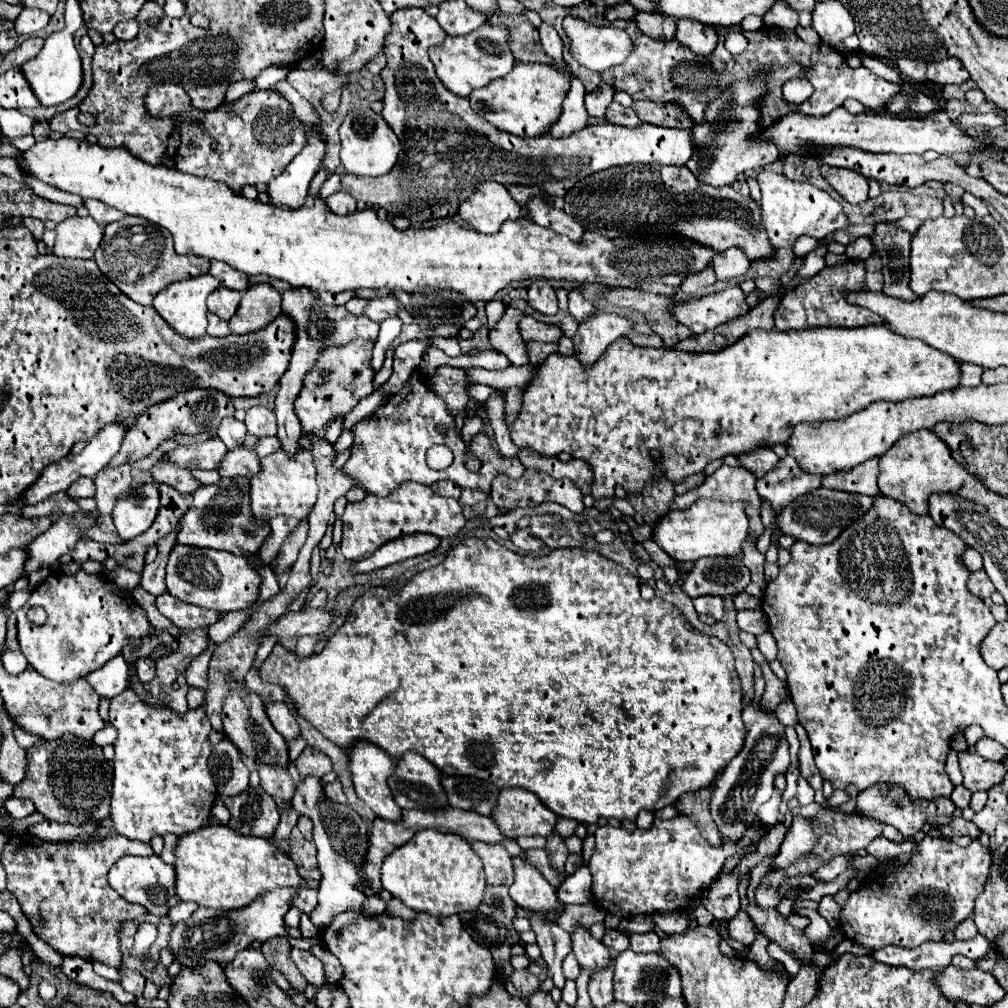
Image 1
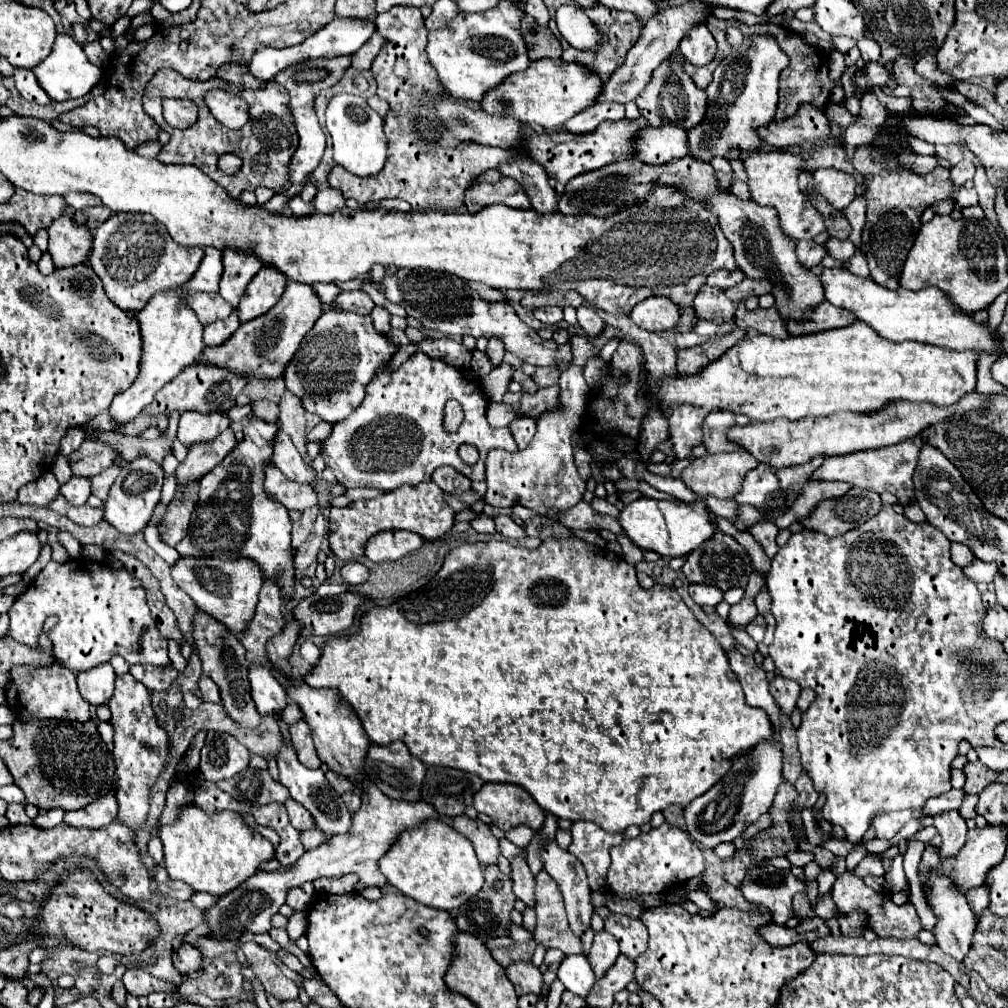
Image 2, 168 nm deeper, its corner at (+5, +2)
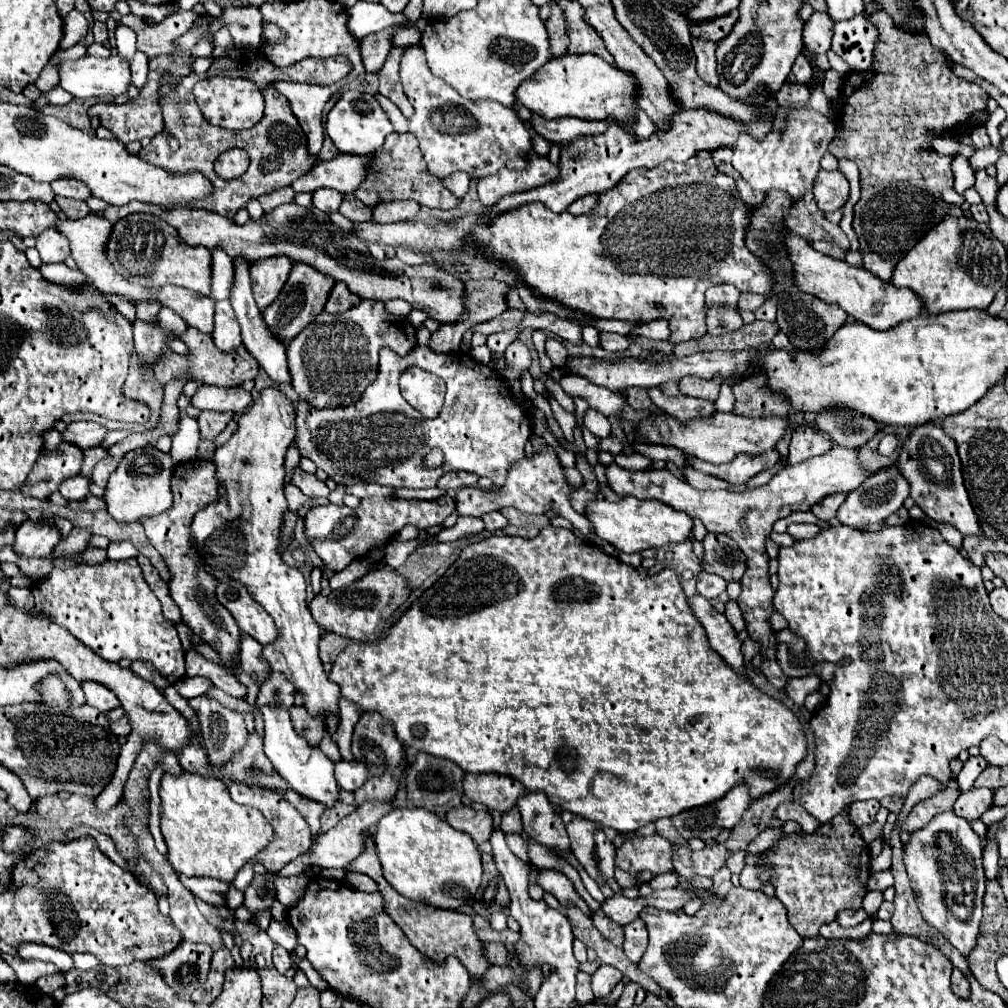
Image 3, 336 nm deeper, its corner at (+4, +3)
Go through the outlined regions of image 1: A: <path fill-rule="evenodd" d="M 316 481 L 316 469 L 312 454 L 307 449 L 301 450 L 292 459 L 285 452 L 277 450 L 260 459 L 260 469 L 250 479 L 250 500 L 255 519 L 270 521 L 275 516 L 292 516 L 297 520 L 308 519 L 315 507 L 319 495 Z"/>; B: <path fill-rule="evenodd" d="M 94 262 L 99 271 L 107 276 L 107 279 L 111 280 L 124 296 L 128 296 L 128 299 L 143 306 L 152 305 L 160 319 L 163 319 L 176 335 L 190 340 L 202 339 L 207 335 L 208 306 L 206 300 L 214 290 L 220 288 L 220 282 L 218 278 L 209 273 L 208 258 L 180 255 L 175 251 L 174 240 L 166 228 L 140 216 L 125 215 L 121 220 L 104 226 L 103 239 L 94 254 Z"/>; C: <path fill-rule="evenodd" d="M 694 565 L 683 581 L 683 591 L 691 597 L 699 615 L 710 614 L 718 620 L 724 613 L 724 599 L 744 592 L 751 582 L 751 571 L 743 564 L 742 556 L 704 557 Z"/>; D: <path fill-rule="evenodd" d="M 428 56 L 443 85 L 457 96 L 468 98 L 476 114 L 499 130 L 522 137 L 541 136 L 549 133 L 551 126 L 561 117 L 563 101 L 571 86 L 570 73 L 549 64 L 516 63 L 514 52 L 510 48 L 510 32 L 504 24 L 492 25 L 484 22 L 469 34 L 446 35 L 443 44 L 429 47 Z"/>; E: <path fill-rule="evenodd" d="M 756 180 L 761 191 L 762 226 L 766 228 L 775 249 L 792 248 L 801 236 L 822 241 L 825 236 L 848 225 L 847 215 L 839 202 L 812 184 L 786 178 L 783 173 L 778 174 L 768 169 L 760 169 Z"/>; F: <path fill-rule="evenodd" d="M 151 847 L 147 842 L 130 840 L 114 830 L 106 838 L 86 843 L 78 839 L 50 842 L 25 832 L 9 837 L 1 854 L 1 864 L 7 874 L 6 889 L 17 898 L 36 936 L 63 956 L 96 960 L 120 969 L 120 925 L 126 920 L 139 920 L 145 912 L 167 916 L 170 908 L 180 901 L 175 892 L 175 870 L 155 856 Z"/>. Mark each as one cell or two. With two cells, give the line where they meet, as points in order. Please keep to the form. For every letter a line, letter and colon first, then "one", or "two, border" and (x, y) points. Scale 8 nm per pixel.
A: one
B: two, border (207, 270), (200, 275), (169, 283), (154, 296), (151, 301), (152, 304)
C: two, border (692, 599), (696, 595), (707, 593), (719, 595), (723, 599)
D: two, border (515, 62), (504, 75), (493, 79), (485, 86), (478, 87), (467, 97)
E: one
F: two, border (153, 855), (123, 855), (107, 872), (108, 883), (121, 896), (139, 904), (145, 911)

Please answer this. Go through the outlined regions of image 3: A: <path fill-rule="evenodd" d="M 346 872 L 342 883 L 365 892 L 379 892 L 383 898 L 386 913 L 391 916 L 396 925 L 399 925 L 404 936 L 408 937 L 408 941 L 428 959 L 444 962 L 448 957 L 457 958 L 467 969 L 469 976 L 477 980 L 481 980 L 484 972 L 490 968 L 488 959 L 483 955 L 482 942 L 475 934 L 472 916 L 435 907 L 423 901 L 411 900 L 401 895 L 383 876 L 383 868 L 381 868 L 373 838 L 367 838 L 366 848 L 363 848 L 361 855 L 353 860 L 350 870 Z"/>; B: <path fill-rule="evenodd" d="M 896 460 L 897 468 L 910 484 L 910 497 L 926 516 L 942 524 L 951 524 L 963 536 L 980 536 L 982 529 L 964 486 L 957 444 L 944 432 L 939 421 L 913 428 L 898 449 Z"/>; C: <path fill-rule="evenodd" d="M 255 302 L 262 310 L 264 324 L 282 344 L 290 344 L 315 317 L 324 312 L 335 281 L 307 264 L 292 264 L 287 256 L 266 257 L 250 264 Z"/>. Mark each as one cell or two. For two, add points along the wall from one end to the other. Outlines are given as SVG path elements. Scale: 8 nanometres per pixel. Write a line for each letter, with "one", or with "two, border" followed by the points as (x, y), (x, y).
A: two, border (350, 870), (366, 874), (377, 885), (378, 891)
B: one
C: two, border (293, 264), (277, 296), (262, 310)

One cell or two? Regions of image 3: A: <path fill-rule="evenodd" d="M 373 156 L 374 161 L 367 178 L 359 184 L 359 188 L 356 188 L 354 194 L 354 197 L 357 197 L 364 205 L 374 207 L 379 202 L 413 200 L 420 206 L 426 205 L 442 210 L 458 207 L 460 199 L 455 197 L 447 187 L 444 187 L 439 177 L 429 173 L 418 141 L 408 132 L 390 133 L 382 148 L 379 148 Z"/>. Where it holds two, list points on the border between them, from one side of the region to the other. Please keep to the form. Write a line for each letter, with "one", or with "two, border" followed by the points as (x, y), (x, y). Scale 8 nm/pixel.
A: one

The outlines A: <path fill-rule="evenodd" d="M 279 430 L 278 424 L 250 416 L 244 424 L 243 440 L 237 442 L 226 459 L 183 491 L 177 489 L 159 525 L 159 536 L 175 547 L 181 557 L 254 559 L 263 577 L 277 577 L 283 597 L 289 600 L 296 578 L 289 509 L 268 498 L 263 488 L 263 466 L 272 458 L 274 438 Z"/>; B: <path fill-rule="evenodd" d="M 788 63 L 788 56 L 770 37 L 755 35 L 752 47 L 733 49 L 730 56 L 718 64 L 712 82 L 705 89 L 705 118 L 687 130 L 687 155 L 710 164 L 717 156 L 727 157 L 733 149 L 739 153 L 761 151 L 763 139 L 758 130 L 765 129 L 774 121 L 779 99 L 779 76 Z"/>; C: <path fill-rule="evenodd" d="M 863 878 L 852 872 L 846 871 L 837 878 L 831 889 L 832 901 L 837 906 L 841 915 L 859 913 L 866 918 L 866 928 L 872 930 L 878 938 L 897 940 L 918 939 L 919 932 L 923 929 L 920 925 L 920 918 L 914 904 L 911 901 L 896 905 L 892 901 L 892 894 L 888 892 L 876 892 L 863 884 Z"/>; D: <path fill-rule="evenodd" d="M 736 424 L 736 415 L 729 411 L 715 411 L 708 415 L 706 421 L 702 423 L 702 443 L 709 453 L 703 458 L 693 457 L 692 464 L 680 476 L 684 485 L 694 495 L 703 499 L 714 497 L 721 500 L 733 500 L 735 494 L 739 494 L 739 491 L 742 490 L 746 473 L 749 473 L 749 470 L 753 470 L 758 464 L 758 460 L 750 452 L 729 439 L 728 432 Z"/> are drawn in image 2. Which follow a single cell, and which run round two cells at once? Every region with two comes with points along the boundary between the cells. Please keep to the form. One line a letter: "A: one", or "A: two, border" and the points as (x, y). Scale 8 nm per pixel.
A: two, border (198, 481), (197, 500), (189, 517), (188, 528), (185, 536), (174, 546)
B: one
C: one
D: two, border (743, 450), (726, 451), (709, 453)

